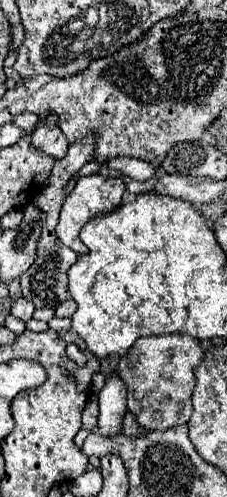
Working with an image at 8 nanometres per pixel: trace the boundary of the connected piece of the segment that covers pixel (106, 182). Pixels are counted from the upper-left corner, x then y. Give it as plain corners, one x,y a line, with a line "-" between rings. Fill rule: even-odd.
92,174
92,176
84,176
84,178
78,178
76,182
76,188
72,190
72,194
66,196
64,204
62,204
62,210
60,210
60,222
56,226
56,236
62,244
66,244
68,248
72,248
76,254
88,254
88,248
82,244
80,240
80,228
100,216
100,214
108,214
108,212
114,212
120,202
122,202
122,194
124,194
126,186
122,182
122,178
104,178
100,174

